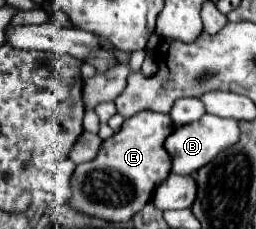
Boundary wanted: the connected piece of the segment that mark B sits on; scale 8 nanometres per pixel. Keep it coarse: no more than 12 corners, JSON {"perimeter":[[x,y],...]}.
{"perimeter":[[205,114],[175,128],[171,172],[193,174],[239,142],[237,120]]}

